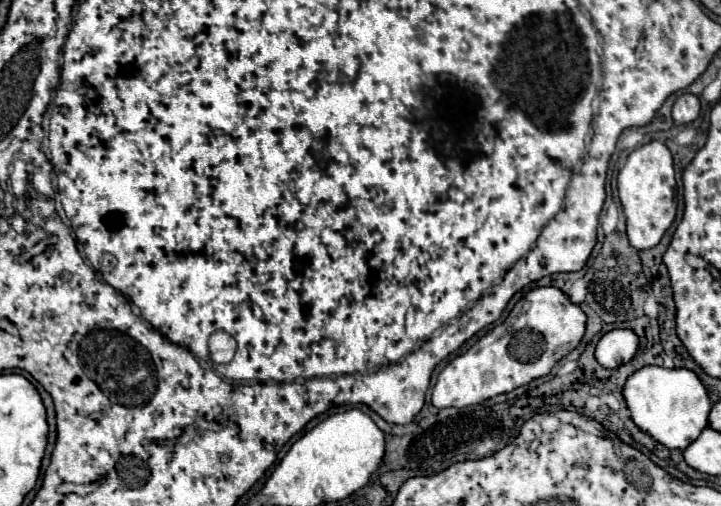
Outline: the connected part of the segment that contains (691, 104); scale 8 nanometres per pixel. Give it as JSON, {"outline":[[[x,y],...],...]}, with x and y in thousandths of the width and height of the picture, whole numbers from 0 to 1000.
{"outline":[[[946,186],[932,213],[932,229],[938,245],[954,245],[965,237],[971,225],[971,198],[963,186]]]}

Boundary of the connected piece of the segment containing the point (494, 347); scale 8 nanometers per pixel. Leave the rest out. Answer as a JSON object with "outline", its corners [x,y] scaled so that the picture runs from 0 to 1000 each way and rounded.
{"outline":[[[738,569],[716,597],[696,640],[671,660],[644,700],[621,715],[607,739],[607,755],[599,771],[599,798],[605,806],[646,806],[757,743],[777,708],[804,680],[810,648],[813,621],[777,569]]]}

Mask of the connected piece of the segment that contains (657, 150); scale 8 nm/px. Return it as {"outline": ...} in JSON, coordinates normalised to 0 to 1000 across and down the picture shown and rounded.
{"outline":[[[902,277],[899,285],[882,292],[857,344],[857,387],[868,423],[871,474],[885,494],[907,490],[918,462],[929,451],[938,427],[935,395],[935,320],[926,289],[918,277]]]}

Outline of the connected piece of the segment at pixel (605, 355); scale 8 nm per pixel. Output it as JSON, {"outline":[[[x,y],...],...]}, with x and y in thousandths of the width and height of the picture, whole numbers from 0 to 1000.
{"outline":[[[854,648],[838,660],[827,684],[827,711],[838,727],[857,727],[868,715],[874,715],[885,696],[885,664],[879,652],[871,648]]]}

